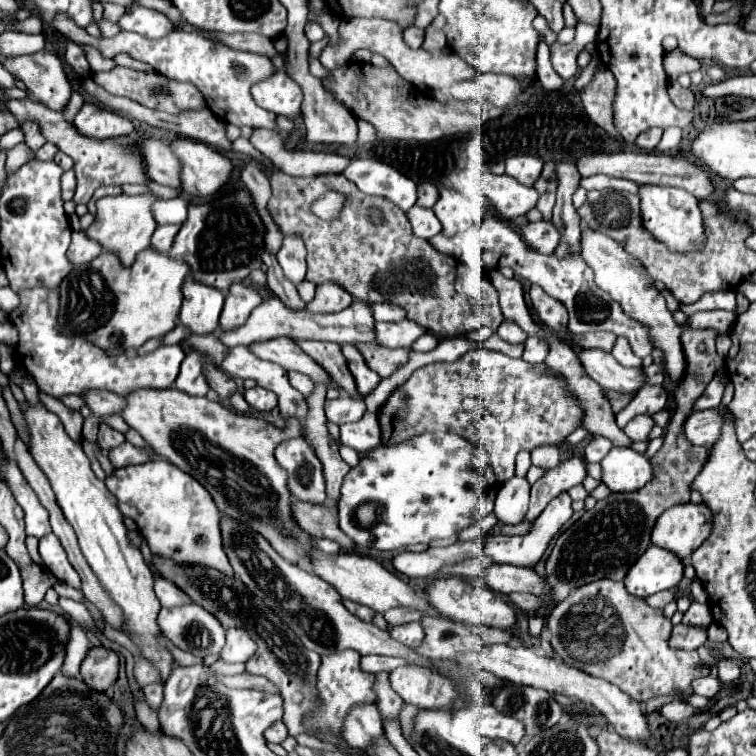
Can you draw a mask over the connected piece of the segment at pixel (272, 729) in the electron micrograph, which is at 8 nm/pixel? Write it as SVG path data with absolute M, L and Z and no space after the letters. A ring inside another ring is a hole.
M282 721L272 723L272 725L264 731L264 737L266 737L266 741L272 741L272 743L282 743L282 741L288 737L286 725L284 725Z

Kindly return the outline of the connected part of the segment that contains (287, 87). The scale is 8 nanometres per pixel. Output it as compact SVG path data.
M276 71L272 77L256 83L252 87L252 97L260 107L276 115L284 115L288 119L300 117L302 89L288 79L284 71Z

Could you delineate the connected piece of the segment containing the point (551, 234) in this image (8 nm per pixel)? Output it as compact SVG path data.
M538 221L538 223L528 223L522 227L522 237L526 243L542 253L554 253L556 247L560 245L560 233L552 223Z

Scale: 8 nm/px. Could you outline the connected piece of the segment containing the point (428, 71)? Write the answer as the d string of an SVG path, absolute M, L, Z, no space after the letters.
M342 19L340 27L338 27L338 35L340 35L340 43L326 45L318 57L326 69L336 69L336 67L348 63L348 59L352 57L352 53L355 53L356 49L369 49L371 52L385 57L401 77L416 87L426 85L430 89L440 89L440 87L450 87L450 85L464 81L464 79L474 79L474 75L478 75L476 71L472 71L474 67L470 67L458 55L442 55L442 53L428 53L424 49L410 49L402 39L400 25L394 21Z

